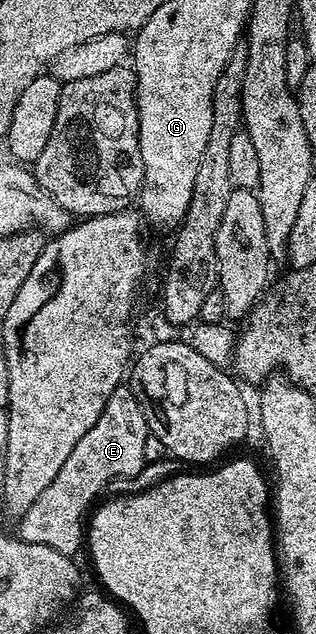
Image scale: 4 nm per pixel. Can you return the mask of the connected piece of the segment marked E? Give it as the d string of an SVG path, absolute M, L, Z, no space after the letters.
M131 387L116 388L106 402L106 410L102 410L102 418L98 418L98 422L94 422L94 426L82 434L82 442L78 442L78 446L70 450L70 458L62 462L58 478L54 478L54 482L50 482L50 486L38 494L34 506L27 508L19 517L19 539L50 546L62 554L75 557L76 551L79 548L81 551L85 543L86 517L97 503L96 495L119 476L136 476L140 471L145 471L142 450L149 435L144 411Z

